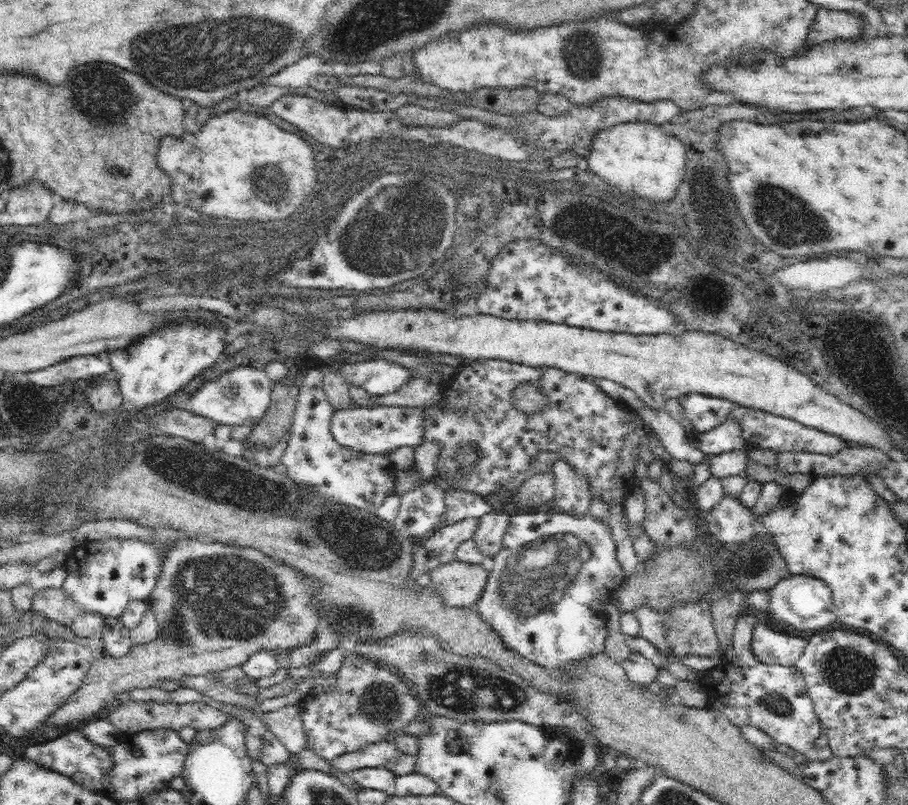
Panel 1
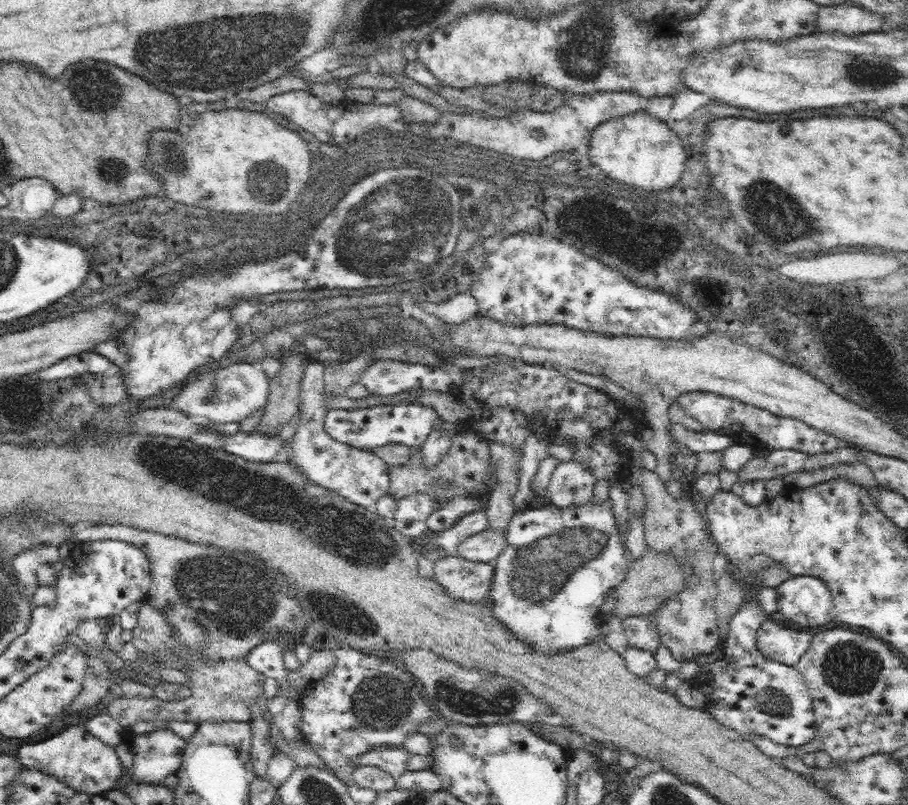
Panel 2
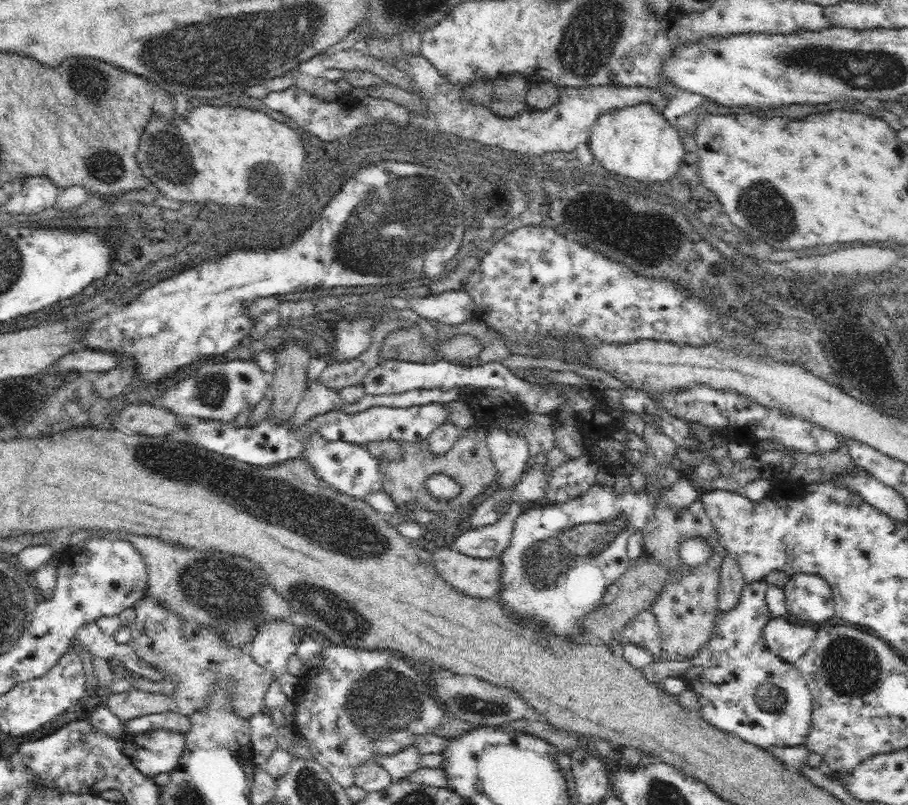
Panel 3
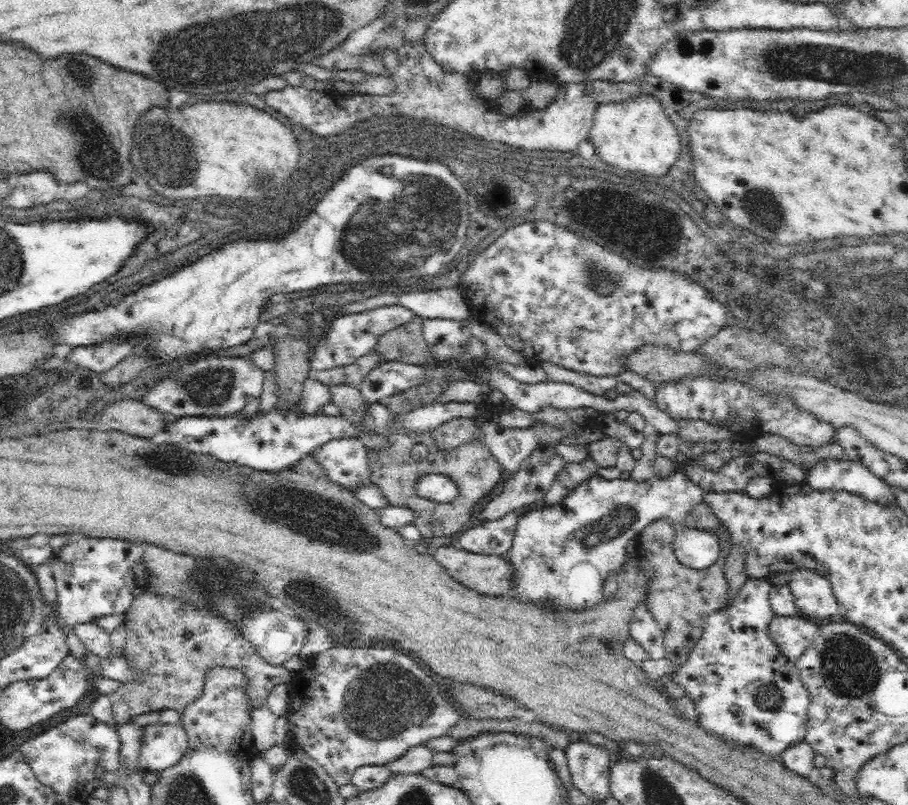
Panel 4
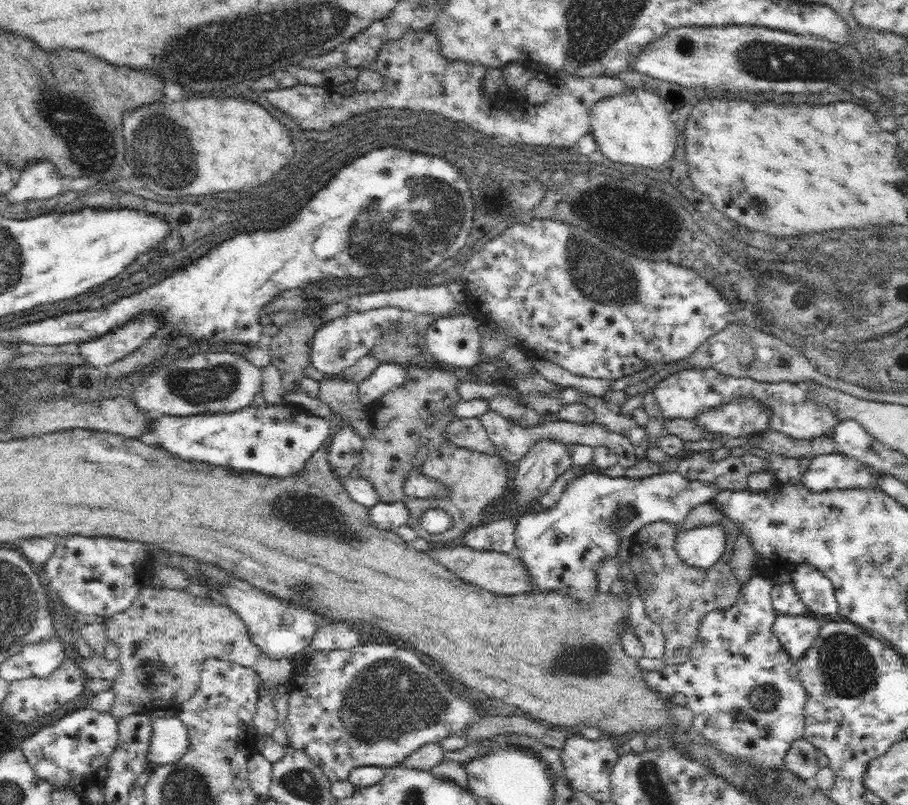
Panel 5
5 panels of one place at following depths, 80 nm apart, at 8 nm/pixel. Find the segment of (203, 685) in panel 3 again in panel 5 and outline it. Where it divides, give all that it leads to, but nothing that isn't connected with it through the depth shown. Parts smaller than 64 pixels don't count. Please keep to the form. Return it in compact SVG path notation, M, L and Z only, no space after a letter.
M147 582L129 610L110 619L107 630L109 639L119 646L120 665L122 665L122 676L113 686L114 704L109 712L116 721L132 715L153 713L158 709L178 711L180 706L197 693L204 664L210 660L230 662L252 670L253 674L257 675L256 695L258 698L261 697L262 691L274 689L282 684L289 685L295 673L288 659L275 662L258 649L250 640L245 625L237 613L225 606L223 600L196 598L189 592L177 590L153 590L149 588Z

